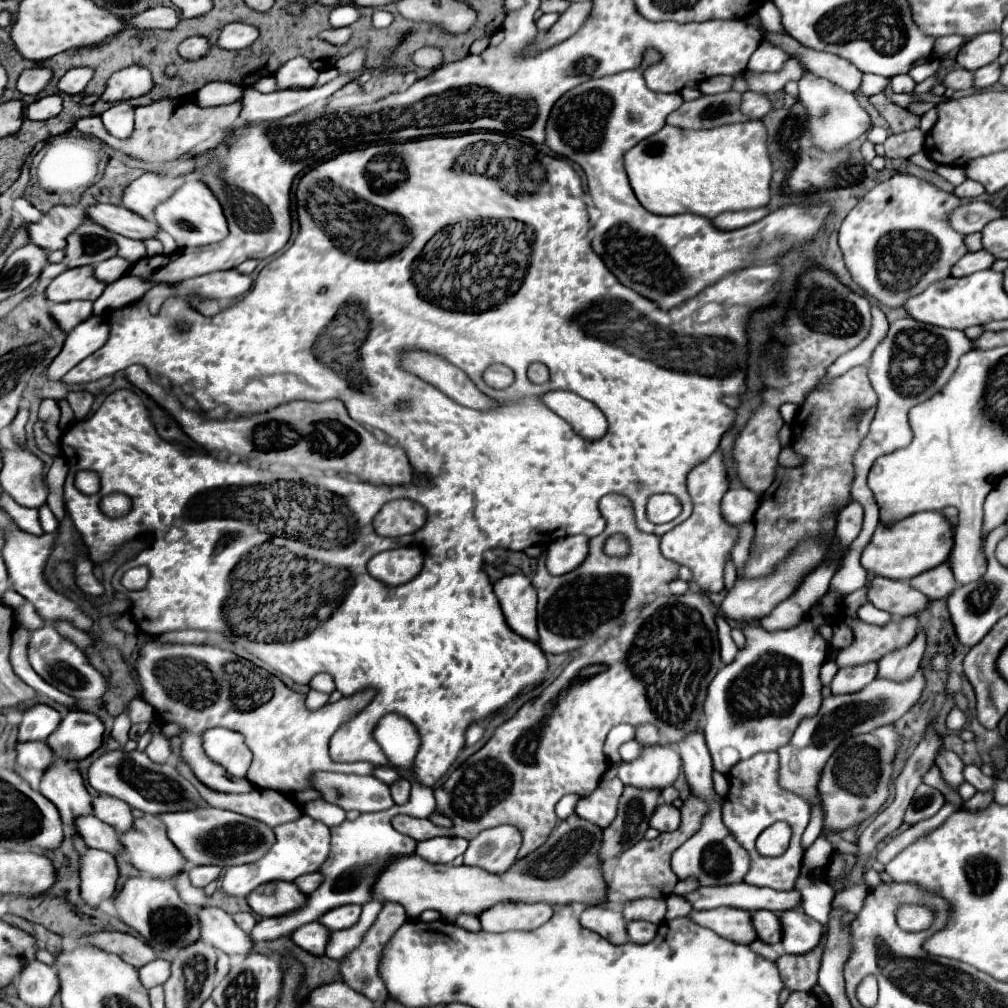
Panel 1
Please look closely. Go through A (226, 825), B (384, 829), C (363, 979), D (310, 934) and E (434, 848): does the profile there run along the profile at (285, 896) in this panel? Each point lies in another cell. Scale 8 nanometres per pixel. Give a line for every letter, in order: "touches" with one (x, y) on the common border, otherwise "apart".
A: apart
B: touches (289, 911)
C: apart
D: apart
E: apart

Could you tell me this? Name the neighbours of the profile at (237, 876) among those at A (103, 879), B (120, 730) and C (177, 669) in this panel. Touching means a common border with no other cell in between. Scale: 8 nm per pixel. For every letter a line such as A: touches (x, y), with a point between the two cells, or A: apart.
A: apart
B: apart
C: touches (288, 822)

